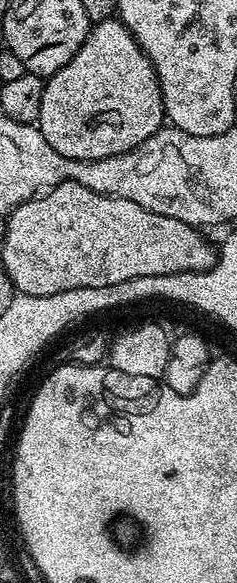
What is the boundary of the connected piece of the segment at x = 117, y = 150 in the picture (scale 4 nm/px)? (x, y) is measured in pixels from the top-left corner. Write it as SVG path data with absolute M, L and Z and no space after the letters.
M117 17L91 25L90 35L84 40L80 52L64 64L64 68L45 79L44 101L40 104L38 131L60 152L72 160L104 160L104 156L120 156L139 146L148 136L161 130L166 118L162 103L160 80L140 44Z

